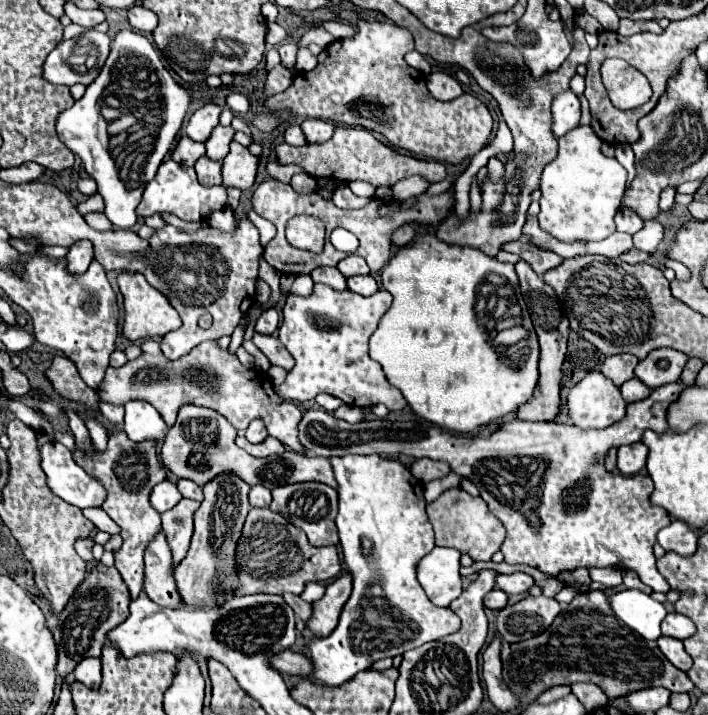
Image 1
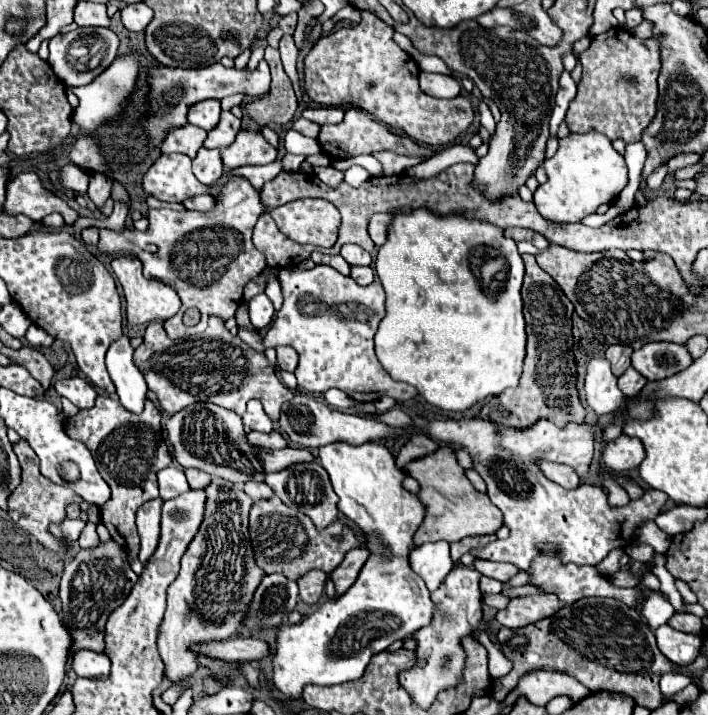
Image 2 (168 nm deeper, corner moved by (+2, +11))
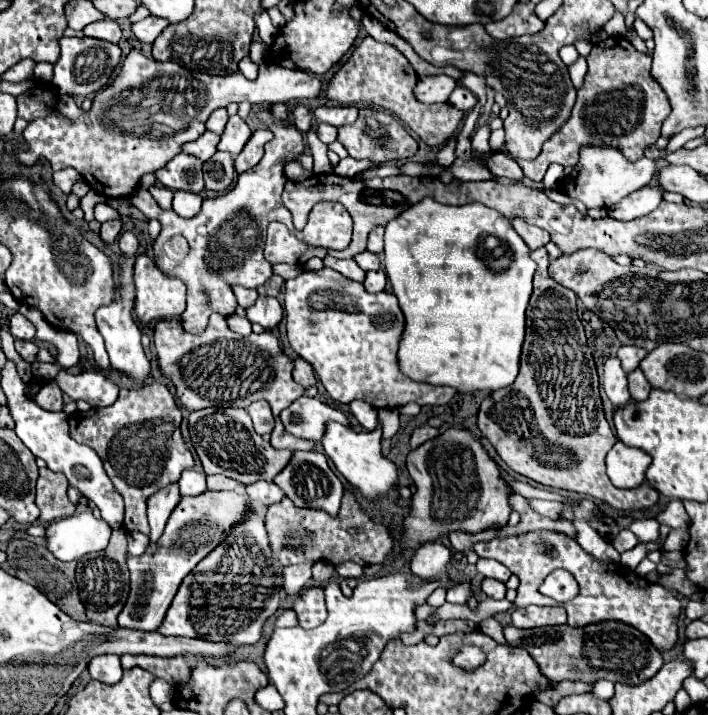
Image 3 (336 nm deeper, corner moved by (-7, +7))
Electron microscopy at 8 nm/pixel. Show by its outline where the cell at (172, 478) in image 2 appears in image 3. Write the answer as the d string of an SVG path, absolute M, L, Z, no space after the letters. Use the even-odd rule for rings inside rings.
M186 469L178 481L180 495L200 495L206 491L206 475L194 469Z

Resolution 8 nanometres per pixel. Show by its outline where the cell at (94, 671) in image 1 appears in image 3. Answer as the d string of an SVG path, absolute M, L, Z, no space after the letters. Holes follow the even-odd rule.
M98 655L88 663L88 673L92 679L102 683L118 683L122 677L120 657L118 655Z

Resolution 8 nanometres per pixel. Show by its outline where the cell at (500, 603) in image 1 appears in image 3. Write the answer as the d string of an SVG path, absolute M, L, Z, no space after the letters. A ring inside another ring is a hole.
M484 579L480 589L490 597L490 599L504 599L506 597L506 585L496 579Z

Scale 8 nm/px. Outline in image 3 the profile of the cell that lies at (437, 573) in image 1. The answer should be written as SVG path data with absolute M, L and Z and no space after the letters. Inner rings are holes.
M434 541L428 545L422 545L416 555L410 561L410 571L422 579L436 579L440 587L428 597L428 605L442 605L446 597L446 585L450 581L448 567L452 563L452 553L446 545Z

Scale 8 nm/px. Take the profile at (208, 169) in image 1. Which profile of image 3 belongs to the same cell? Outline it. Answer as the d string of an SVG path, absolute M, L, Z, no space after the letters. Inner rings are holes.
M216 151L202 167L206 189L228 191L234 181L234 157L224 151Z

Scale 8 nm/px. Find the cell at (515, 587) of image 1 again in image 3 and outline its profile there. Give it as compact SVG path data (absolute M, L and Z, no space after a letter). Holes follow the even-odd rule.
M478 559L476 569L478 569L484 577L492 577L492 579L498 579L498 581L502 581L502 583L506 583L508 577L512 575L510 569L508 569L506 565L502 565L500 561L496 561L496 559Z

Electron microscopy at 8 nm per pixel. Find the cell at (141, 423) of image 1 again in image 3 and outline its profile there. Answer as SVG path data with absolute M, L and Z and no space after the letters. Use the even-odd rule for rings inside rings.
M122 231L120 237L118 237L118 245L120 249L124 251L126 255L126 263L122 265L122 275L120 275L120 283L122 283L122 291L120 291L120 297L112 303L112 305L106 305L102 309L96 311L96 325L106 341L106 351L110 355L110 363L116 371L124 373L130 381L134 381L138 387L146 383L146 379L150 377L150 361L142 349L142 343L140 343L140 329L136 325L136 321L132 319L132 305L134 305L134 285L132 285L132 265L134 265L134 253L138 249L138 239L132 231Z

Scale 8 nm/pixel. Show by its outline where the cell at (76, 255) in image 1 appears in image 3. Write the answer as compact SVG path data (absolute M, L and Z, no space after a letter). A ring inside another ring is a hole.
M114 219L114 221L106 221L106 223L102 223L100 239L102 239L104 243L112 245L112 243L116 241L116 237L118 237L118 233L120 233L120 231L122 231L122 223L120 223L118 219Z

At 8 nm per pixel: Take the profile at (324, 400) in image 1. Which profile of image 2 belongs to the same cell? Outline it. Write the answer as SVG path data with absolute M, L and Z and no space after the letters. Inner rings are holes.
M337 389L325 391L323 397L325 397L325 401L327 401L331 407L341 409L341 411L347 411L347 409L351 409L351 407L355 405L355 401L351 401L343 391L337 391Z

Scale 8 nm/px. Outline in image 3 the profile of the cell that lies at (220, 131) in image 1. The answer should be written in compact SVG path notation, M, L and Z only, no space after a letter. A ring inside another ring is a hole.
M234 115L234 117L228 119L228 125L226 125L226 129L224 129L222 137L220 137L218 149L228 151L230 155L236 157L242 151L242 147L246 145L246 141L250 139L250 135L252 135L252 131L246 125L246 121L240 119L238 115Z

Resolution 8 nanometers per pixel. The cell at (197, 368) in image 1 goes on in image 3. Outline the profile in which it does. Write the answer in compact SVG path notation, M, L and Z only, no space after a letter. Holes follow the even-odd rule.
M212 313L202 335L190 335L178 319L162 319L154 327L154 347L158 353L160 373L176 387L178 401L188 409L204 407L248 407L264 399L270 403L274 417L292 401L304 395L304 389L292 379L292 359L282 353L272 333L240 335L232 331L224 315Z

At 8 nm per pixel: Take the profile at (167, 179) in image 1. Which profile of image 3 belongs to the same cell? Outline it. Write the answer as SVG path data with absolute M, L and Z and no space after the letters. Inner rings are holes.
M176 155L172 161L168 161L160 171L156 171L158 181L172 189L172 191L192 191L200 193L204 191L204 179L202 179L202 161L192 155Z

